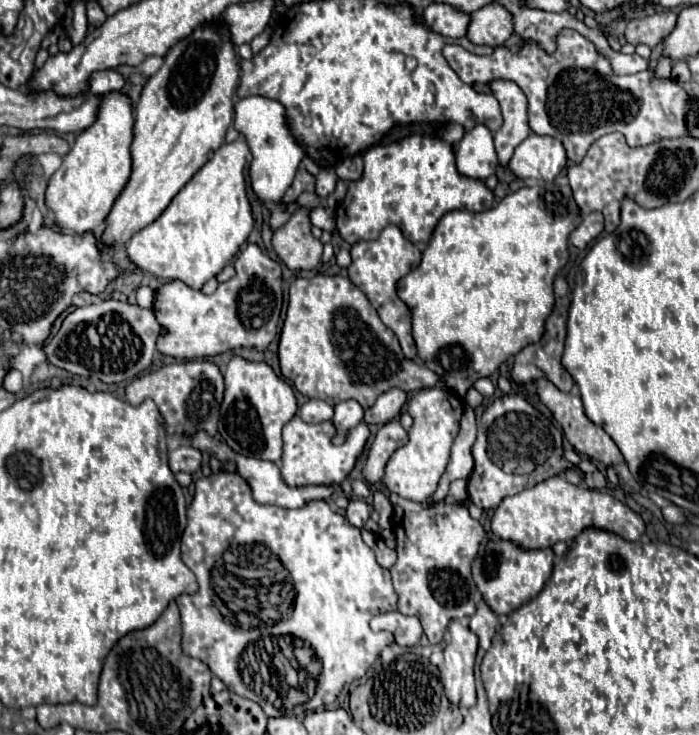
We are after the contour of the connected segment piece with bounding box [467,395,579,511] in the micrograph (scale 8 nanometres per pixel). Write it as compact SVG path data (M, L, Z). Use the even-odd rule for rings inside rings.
M503 395L483 411L479 435L471 447L471 455L475 459L475 467L471 479L467 481L467 491L473 505L483 511L495 509L503 497L529 489L553 475L561 475L565 469L579 471L577 465L563 457L561 431L549 419L545 429L545 417L519 395ZM495 439L503 443L493 443Z

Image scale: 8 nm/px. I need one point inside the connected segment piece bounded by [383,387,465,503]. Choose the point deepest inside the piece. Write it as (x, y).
(413, 471)

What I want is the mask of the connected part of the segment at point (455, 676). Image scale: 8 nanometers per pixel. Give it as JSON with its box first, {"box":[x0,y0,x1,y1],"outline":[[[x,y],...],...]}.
{"box":[441,621,477,707],"outline":[[[459,621],[449,625],[451,641],[445,645],[445,663],[441,665],[441,683],[445,695],[451,703],[459,707],[475,705],[475,653],[477,637],[469,627],[463,627]]]}

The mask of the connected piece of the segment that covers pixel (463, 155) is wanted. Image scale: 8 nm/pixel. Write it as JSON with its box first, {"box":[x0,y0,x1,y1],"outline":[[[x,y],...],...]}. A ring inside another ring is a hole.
{"box":[455,125,497,181],"outline":[[[477,125],[465,133],[455,151],[457,171],[465,177],[485,181],[495,173],[497,153],[493,147],[493,135],[485,125]]]}

